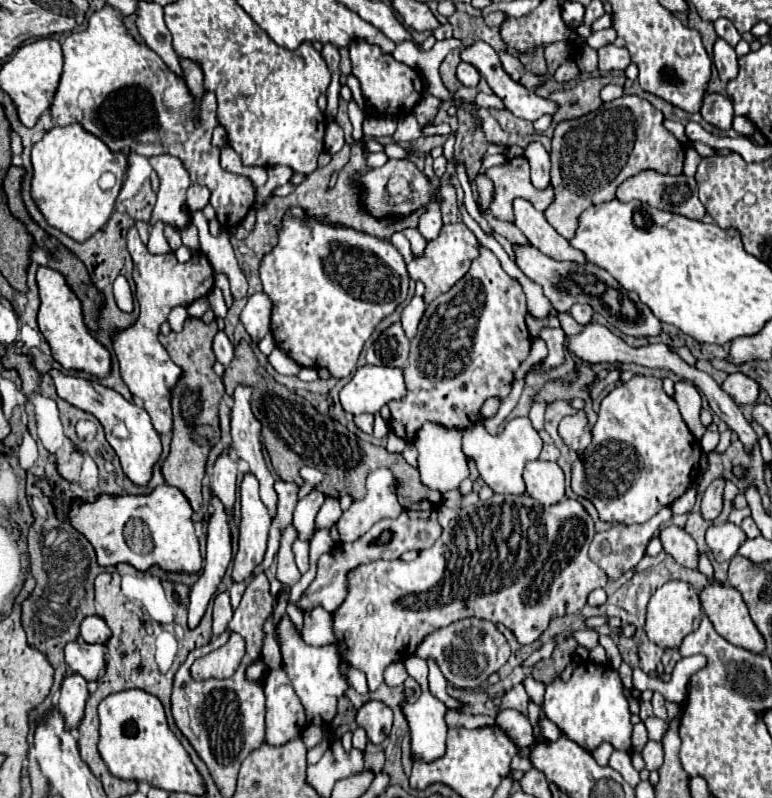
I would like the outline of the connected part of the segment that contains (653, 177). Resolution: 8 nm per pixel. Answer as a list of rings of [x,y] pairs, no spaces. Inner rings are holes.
[[[641,172],[641,174],[625,180],[617,188],[617,198],[621,202],[639,200],[639,202],[645,202],[653,208],[675,212],[675,214],[681,214],[681,216],[687,216],[687,218],[693,218],[693,220],[701,220],[705,216],[705,208],[697,198],[697,182],[695,182],[695,178],[689,178],[685,174],[663,176],[663,174],[657,174],[657,172]]]

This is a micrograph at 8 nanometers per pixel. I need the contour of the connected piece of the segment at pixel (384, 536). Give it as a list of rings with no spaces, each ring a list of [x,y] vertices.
[[[429,510],[429,512],[401,512],[397,518],[385,518],[379,520],[377,524],[373,524],[373,528],[369,532],[365,532],[365,536],[361,536],[361,540],[355,540],[353,544],[337,544],[331,552],[321,554],[317,560],[317,576],[315,580],[309,584],[309,588],[303,592],[303,596],[299,598],[299,602],[295,604],[303,614],[311,612],[313,608],[321,606],[327,612],[333,612],[347,596],[345,590],[345,580],[347,574],[357,568],[359,564],[365,562],[373,562],[373,560],[395,560],[399,558],[403,552],[407,550],[423,550],[435,544],[435,540],[441,536],[441,526],[437,522],[437,512]]]

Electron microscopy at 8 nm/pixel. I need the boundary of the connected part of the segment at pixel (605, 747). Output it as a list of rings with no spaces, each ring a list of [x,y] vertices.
[[[605,742],[605,744],[601,744],[599,748],[595,748],[595,750],[593,750],[593,758],[597,760],[597,764],[599,764],[599,766],[605,766],[605,764],[609,762],[611,752],[613,752],[613,746],[611,746],[609,742]]]

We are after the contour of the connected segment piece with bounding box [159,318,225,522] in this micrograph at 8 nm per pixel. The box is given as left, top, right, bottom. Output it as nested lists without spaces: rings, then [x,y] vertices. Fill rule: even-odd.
[[[189,318],[179,334],[169,332],[167,336],[159,336],[161,344],[167,348],[171,360],[185,370],[185,378],[173,390],[173,440],[169,458],[163,464],[163,476],[169,486],[179,488],[193,508],[193,522],[203,520],[201,512],[201,482],[205,478],[205,466],[209,450],[219,442],[219,400],[225,394],[223,380],[213,372],[215,354],[211,350],[213,336],[219,332],[217,322],[205,324],[199,318]]]

